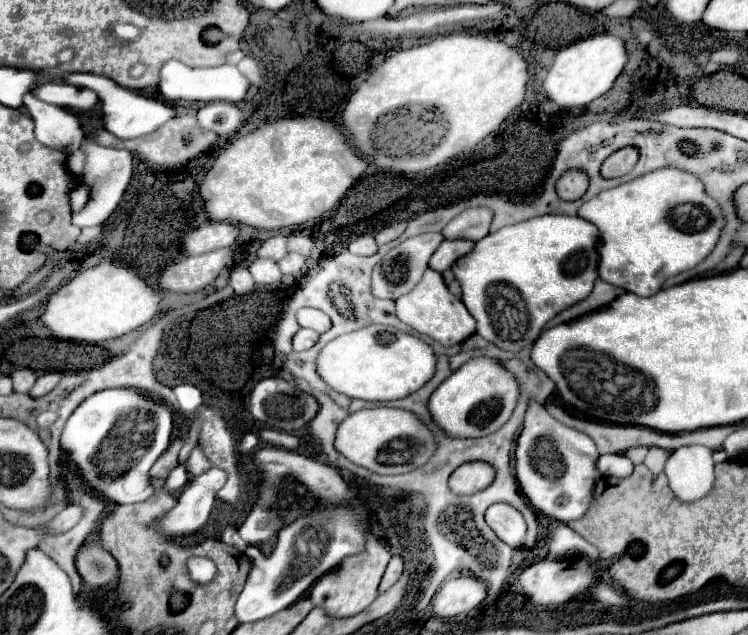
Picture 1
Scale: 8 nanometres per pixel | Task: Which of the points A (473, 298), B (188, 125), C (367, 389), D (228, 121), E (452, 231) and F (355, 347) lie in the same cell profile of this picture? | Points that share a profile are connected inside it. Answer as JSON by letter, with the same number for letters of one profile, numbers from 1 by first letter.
{"A":1,"B":2,"C":3,"D":4,"E":5,"F":3}

